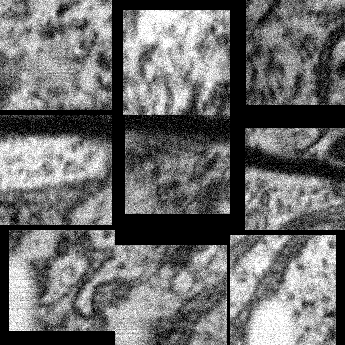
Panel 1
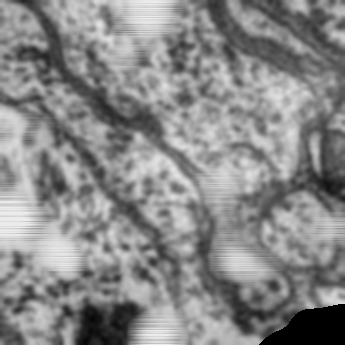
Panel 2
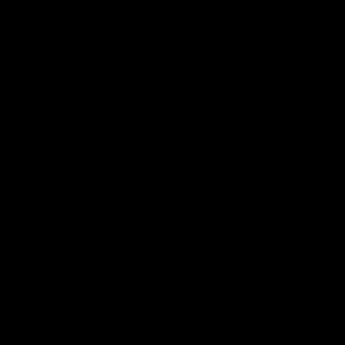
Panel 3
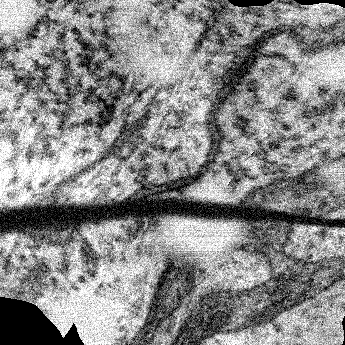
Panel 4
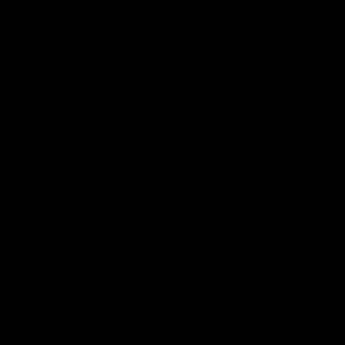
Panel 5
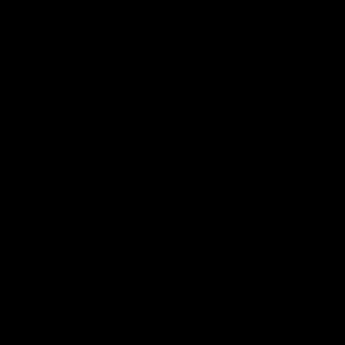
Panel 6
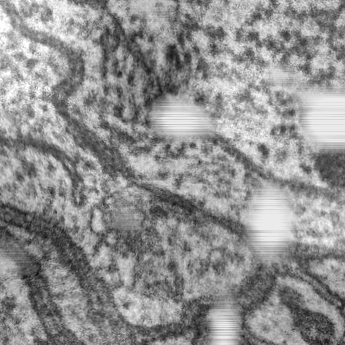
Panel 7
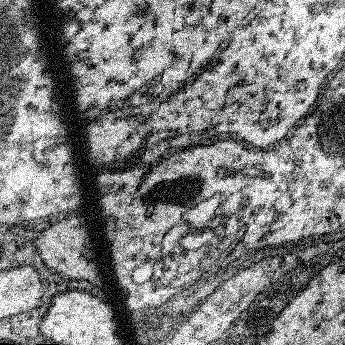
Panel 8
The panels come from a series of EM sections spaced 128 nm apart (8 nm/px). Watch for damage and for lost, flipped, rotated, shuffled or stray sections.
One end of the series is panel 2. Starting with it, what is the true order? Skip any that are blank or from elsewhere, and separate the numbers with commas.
2, 7, 1, 8, 4

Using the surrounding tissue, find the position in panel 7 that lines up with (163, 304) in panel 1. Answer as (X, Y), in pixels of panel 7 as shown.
(142, 301)

